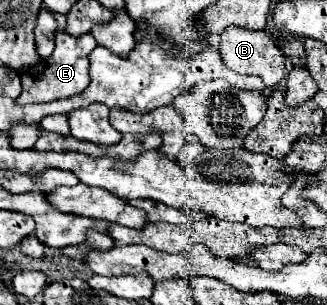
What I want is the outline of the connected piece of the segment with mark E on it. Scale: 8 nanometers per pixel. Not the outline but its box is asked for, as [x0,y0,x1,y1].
[18,32,98,104]

